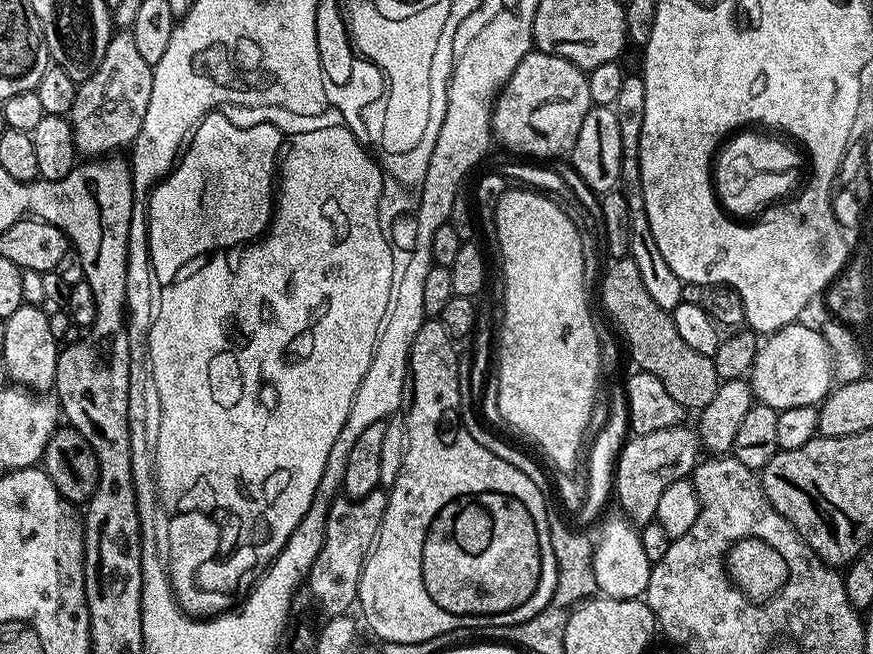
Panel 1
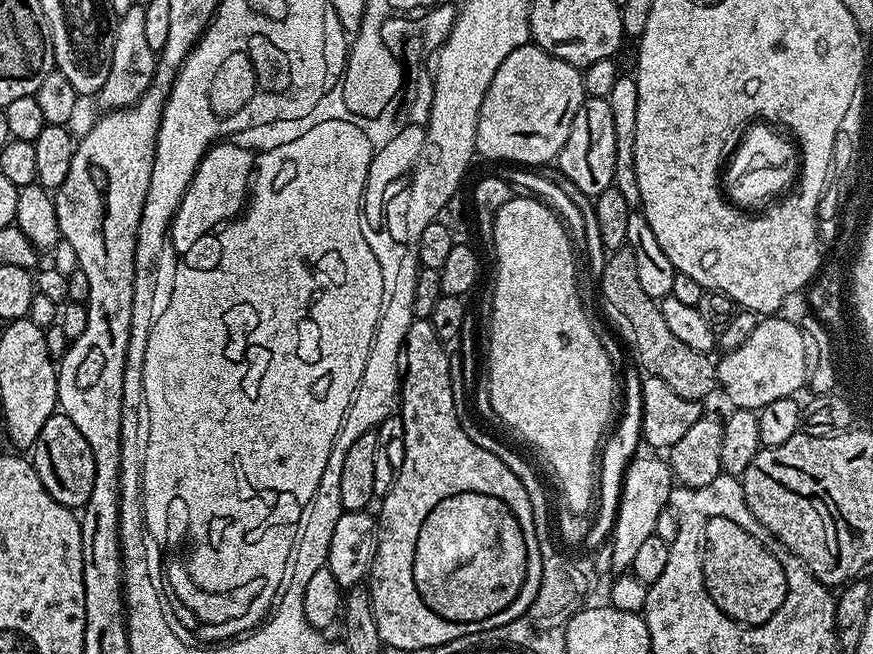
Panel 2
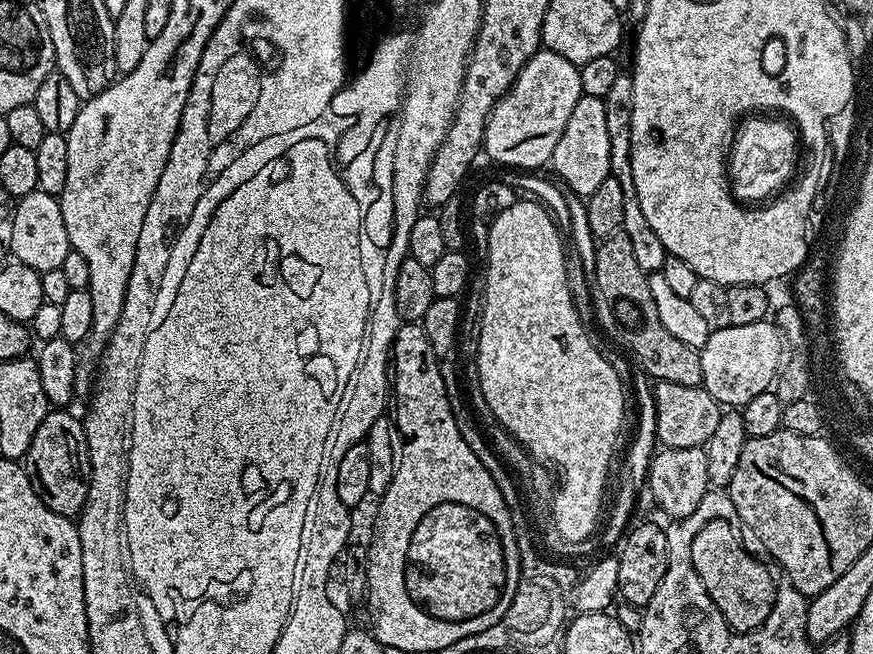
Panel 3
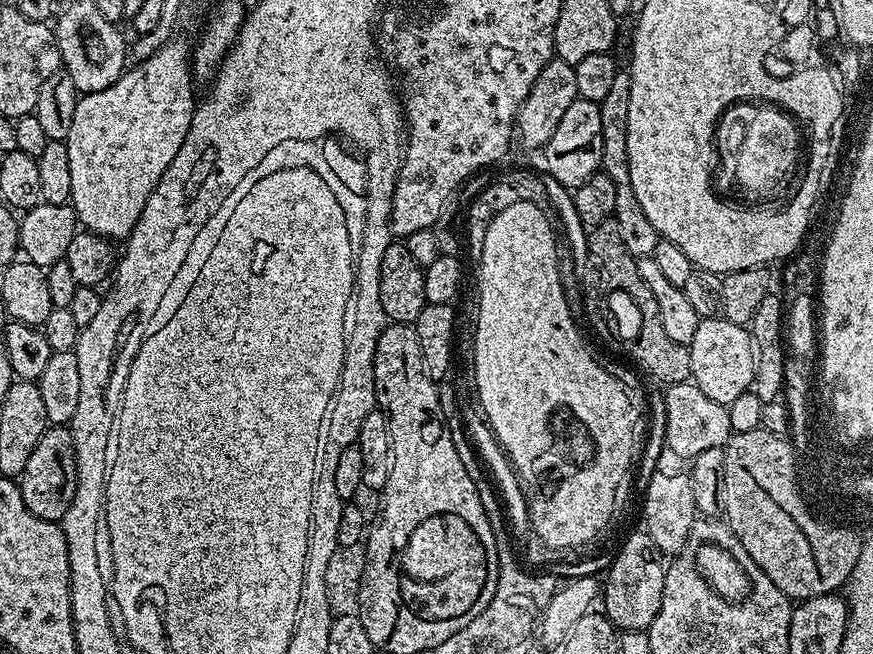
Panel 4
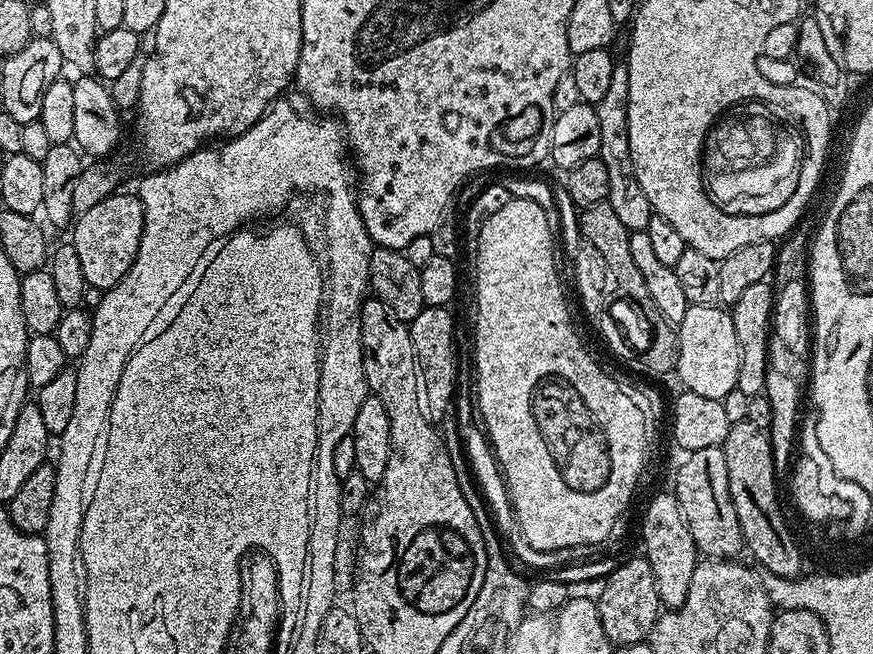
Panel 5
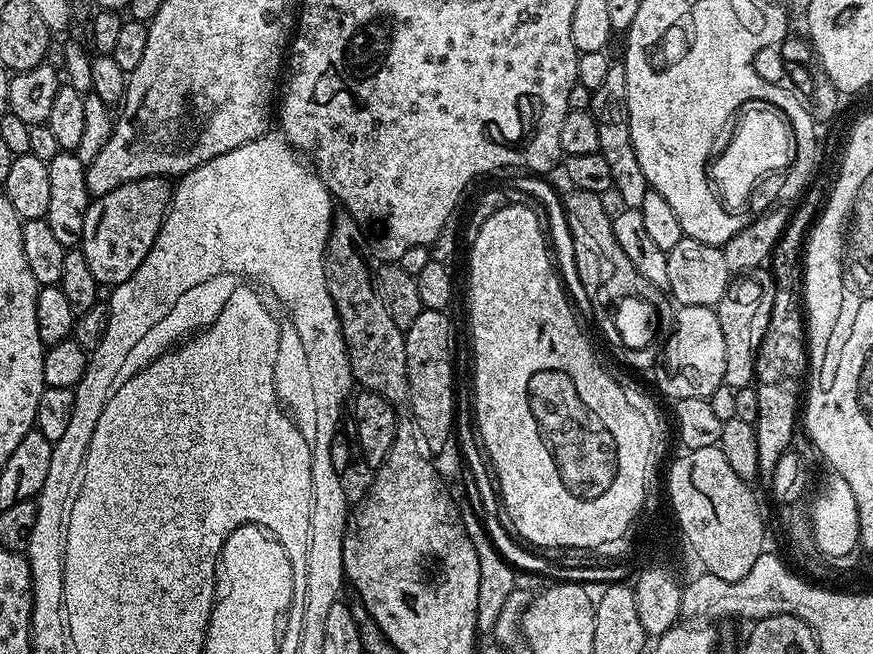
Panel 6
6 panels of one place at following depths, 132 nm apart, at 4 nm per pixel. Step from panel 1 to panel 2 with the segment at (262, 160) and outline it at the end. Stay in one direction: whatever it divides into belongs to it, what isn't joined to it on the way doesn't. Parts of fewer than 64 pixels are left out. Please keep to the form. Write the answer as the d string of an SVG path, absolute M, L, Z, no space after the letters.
M217 142L202 158L187 192L180 199L175 216L172 217L170 235L173 252L190 253L198 238L207 236L213 228L220 227L222 222L236 219L244 211L250 191L254 152L243 143L232 143L236 142Z

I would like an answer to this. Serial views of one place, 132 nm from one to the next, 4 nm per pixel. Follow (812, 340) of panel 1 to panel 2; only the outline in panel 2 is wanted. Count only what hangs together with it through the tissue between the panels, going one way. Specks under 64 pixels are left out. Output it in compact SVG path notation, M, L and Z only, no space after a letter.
M779 314L757 319L754 334L750 334L742 346L725 351L723 355L716 366L716 379L719 391L728 395L732 408L759 410L777 398L796 396L808 378L803 327L786 322Z

